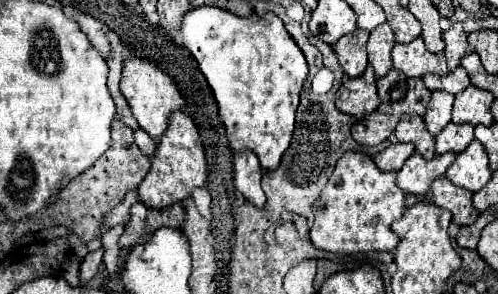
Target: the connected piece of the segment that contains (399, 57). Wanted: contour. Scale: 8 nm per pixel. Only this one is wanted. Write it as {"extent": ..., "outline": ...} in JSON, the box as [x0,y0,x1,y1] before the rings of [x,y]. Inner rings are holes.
{"extent":[392,37,446,77],"outline":[[[416,37],[410,43],[396,43],[392,49],[394,69],[406,77],[424,77],[426,73],[446,75],[446,57],[434,55],[424,47],[424,39]]]}

